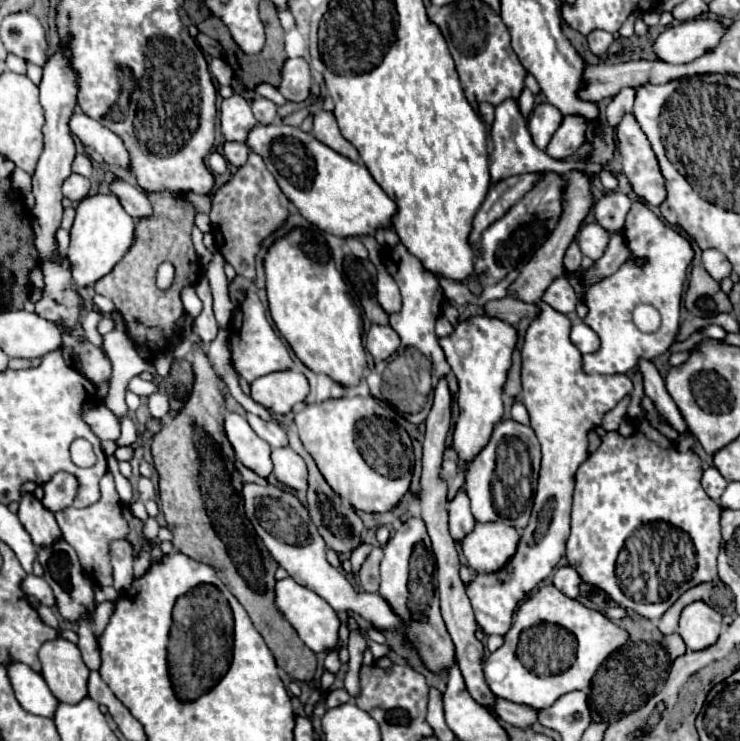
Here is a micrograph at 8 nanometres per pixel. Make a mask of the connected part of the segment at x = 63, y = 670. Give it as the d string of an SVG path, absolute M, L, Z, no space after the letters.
M62 637L46 641L40 647L38 657L42 663L42 677L62 703L78 703L88 695L86 681L90 671L74 643Z

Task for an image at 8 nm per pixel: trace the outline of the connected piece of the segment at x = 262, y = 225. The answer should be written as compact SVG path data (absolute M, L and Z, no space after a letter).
M250 153L248 161L238 167L236 175L232 175L226 185L218 187L212 193L212 235L224 261L234 267L236 275L242 275L246 279L256 277L256 255L260 251L260 245L266 237L270 237L286 223L290 215L288 205L290 201L280 191L274 175L266 169L262 157L258 157L256 153Z

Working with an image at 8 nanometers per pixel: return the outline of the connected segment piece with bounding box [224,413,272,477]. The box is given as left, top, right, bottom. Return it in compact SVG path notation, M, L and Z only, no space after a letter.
M226 413L224 417L226 435L236 451L236 459L252 469L260 477L268 477L272 473L272 461L270 461L270 445L260 439L246 417L238 413Z

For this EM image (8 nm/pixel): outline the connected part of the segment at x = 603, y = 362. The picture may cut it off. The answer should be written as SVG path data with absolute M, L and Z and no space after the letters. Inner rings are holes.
M644 201L632 203L624 225L624 239L630 247L630 259L614 275L606 277L606 281L592 285L584 295L584 303L590 309L584 323L594 329L602 341L596 353L584 355L586 373L630 373L640 359L652 361L666 353L678 333L686 271L694 259L692 245L676 229L666 225ZM638 303L648 303L658 309L662 325L656 333L642 333L634 325L632 311Z

